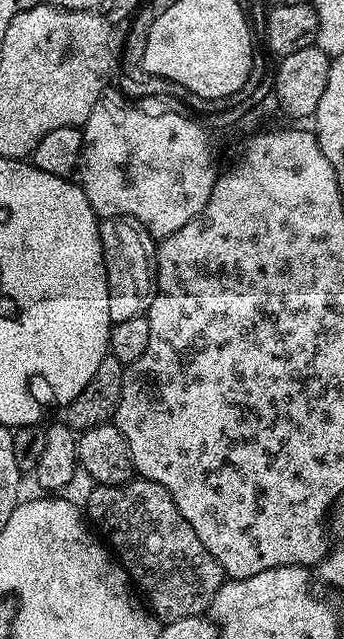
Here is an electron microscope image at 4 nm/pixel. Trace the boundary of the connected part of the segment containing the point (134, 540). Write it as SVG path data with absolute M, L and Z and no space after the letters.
M135 477L120 485L96 485L84 511L89 522L97 528L101 538L108 544L109 550L126 568L131 584L140 592L155 619L171 623L177 619L209 612L210 603L224 582L222 566L218 564L216 557L212 557L212 553L208 553L208 549L204 549L204 541L196 537L196 529L188 525L164 485L141 477Z

